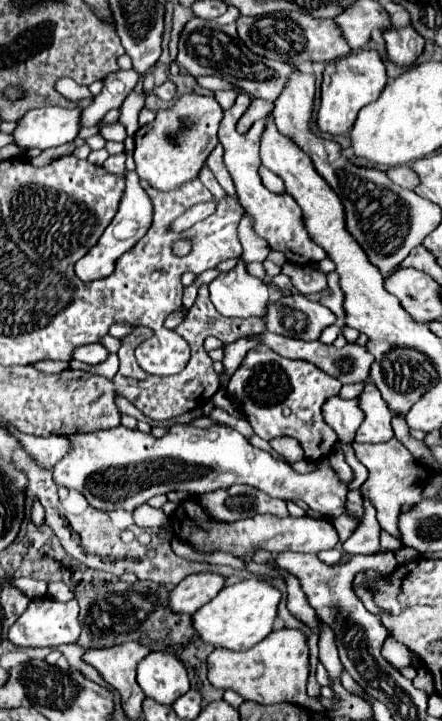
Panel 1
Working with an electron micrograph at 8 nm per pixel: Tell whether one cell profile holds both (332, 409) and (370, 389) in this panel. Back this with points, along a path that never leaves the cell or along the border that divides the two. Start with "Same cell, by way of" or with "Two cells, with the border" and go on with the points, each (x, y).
Two cells, with the border (354, 442), (356, 433), (358, 432), (358, 429), (361, 427), (361, 424), (364, 420), (364, 412), (359, 408), (356, 399)

